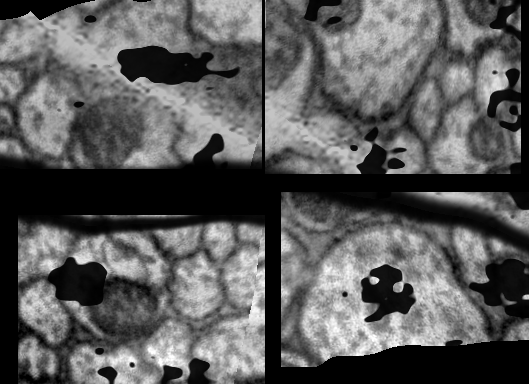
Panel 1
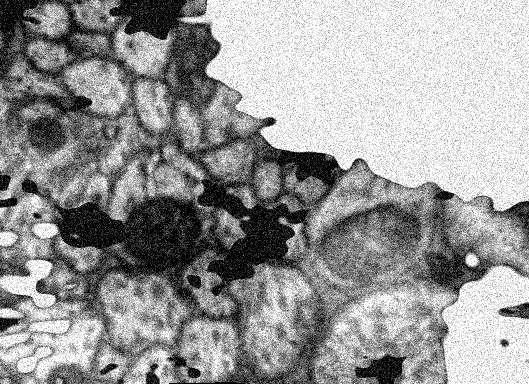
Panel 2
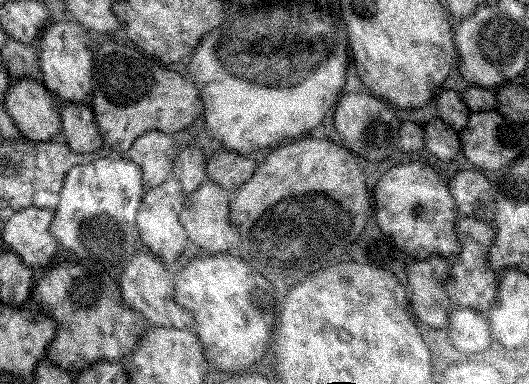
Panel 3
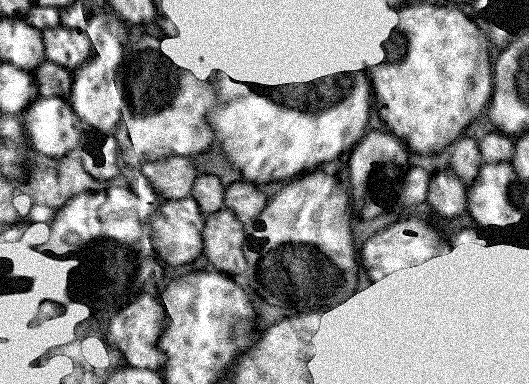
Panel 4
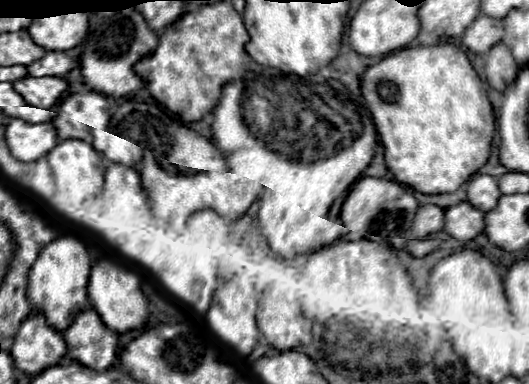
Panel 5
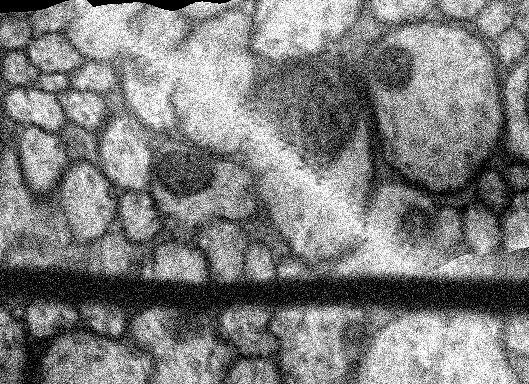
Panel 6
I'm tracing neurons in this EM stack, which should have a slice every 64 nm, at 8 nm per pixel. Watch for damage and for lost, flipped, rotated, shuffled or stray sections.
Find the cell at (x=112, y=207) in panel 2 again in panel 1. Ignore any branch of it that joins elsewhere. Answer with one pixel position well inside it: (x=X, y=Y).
(x=116, y=290)

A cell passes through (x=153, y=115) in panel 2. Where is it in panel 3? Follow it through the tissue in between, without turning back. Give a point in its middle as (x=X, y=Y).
(x=80, y=129)

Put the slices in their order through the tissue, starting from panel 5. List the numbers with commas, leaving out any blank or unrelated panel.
5, 3, 6, 4, 1, 2

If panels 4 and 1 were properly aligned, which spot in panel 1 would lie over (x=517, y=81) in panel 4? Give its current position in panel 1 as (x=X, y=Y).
(x=467, y=5)

